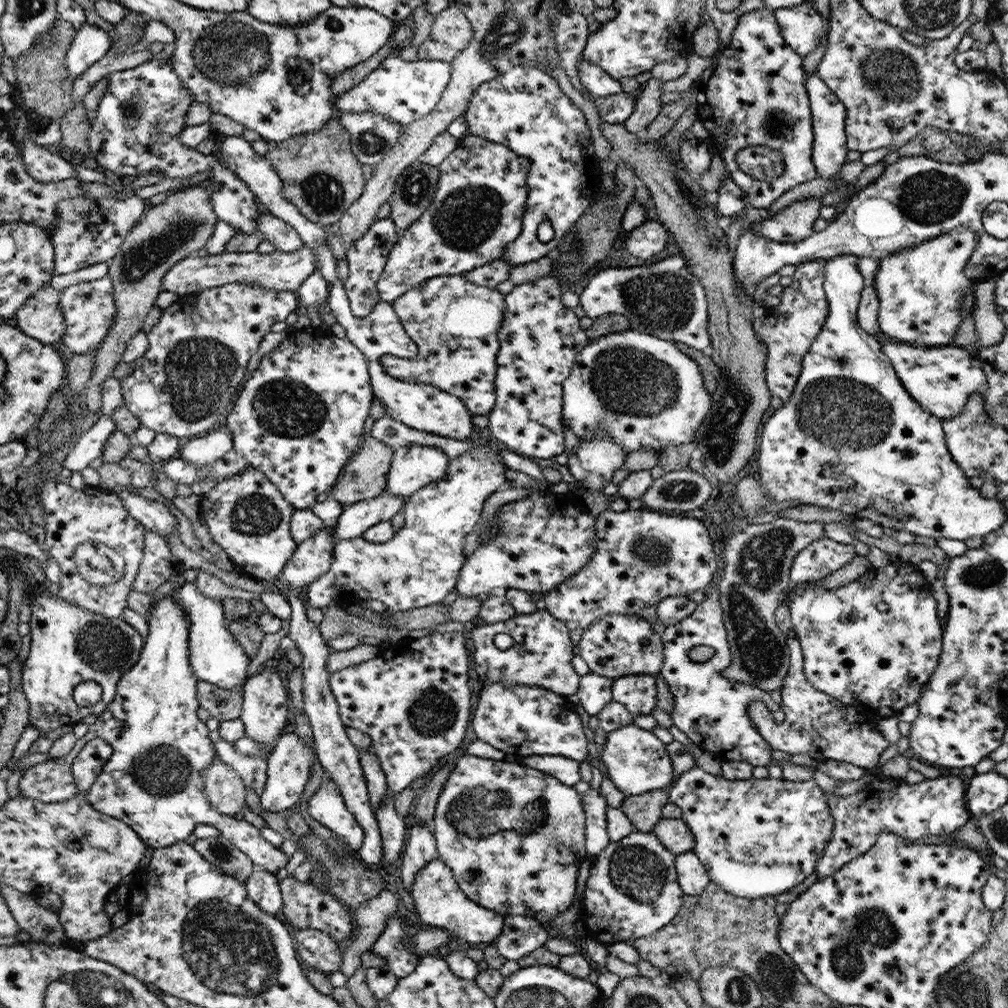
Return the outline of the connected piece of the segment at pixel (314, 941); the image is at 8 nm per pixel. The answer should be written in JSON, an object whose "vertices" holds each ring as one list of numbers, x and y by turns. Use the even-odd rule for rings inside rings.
{"vertices":[[300,930,294,936,298,954,310,969,330,974,340,970,343,948,318,930]]}

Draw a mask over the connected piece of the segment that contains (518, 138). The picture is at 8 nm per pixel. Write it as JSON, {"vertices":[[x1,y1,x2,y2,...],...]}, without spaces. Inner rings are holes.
{"vertices":[[515,66,499,74,496,78,483,82,464,112,464,119,468,125,470,135,486,138,494,143,500,143,511,151,528,160,529,174,527,175,527,205,523,217,521,234,518,239,506,248,500,258,510,265,522,265,537,261,554,252,560,239,566,231,573,228,576,221,586,213,602,191,603,175,598,170,598,159,595,157,595,148,592,143,590,128,586,124,586,117,582,110,564,94,550,71,542,68],[544,220,550,221,554,230,554,238,550,242,540,242,537,230]]}

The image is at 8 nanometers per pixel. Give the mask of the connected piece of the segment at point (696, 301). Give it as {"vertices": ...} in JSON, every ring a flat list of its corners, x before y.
{"vertices":[[680,253,658,262,648,262,641,268,603,266,579,294,579,302,586,316,592,319,606,314,622,314,630,320,629,328,644,334,681,342,699,351,711,344,706,292]]}

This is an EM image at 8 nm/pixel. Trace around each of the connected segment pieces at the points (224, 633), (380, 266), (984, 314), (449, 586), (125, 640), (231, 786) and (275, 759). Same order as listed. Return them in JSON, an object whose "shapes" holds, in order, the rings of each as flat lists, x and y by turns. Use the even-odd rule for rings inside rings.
{"shapes":[[[186,582,173,594,181,604,190,622,189,658,193,673,198,681,216,684,225,690,235,690,246,682,248,656,228,630,222,599,210,598,198,590,194,582]],[[390,218,377,220,368,229,368,233,358,240,352,249,348,249,346,259,348,261,349,276,343,281,345,290,348,292,349,304,357,318,368,317,372,308,378,304,379,292,377,282,388,262,388,258,395,243,398,242,400,231]],[[995,280,975,282,975,327,977,344,981,348,996,346,1004,337,1001,310,995,304]],[[473,443,472,448,465,454,449,461,444,478,427,484,406,500,404,505,405,522,388,542,372,543,363,537,338,540,334,546,331,568,318,577,314,584,310,584,305,591,307,608,320,608,324,612,335,602,340,606,347,607,349,604,358,604,370,599,380,601,386,606,386,611,379,612,384,620,384,624,381,626,388,630,392,643,400,641,402,629,390,621,390,616,405,613,406,610,440,603,446,598,446,595,455,590,456,580,466,562,463,551,466,534,480,520,484,501,498,488,505,487,507,469,502,459,491,449,490,444]],[[47,591,40,595,32,594,31,597,32,607,29,609,32,612,29,622,30,654,21,666,21,682,23,694,29,703,29,725,36,727,41,732,41,737,44,737,47,731,53,731,66,724,73,728,80,723,82,718,91,715,100,717,104,710,113,703,113,699,117,695,118,682,139,662,140,652,145,645,142,636,123,618,110,618,84,609,84,607,70,605,66,599,60,597,60,594,52,595],[88,680,98,682,103,689,101,702,90,706,80,706,74,701,74,688]],[[214,761,208,768,206,791,209,802,223,815,235,815,246,806,246,787,243,779,228,764]],[[293,728,287,730,277,742,276,748,272,750,267,759,267,781,260,796,260,804,264,810,282,812,291,809,303,794,310,777,310,769,314,761,315,744,306,745,304,740,293,732]]]}

